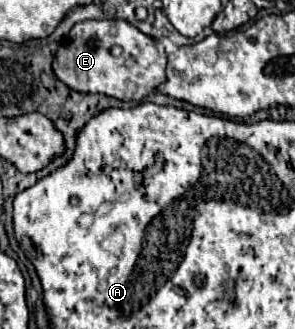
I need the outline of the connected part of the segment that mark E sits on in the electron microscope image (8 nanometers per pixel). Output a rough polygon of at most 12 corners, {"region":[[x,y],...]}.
{"region":[[84,20],[56,76],[134,102],[166,82],[166,52],[124,20]]}

